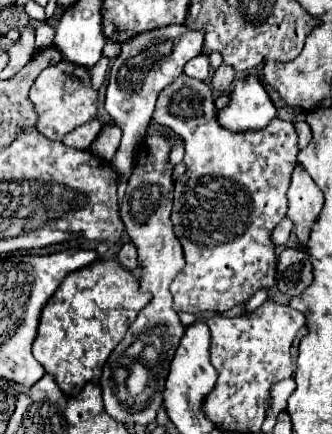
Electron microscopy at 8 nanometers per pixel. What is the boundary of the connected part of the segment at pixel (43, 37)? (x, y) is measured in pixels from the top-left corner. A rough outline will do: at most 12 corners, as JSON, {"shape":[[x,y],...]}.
{"shape":[[49,24],[37,26],[35,44],[47,48],[53,44],[55,28]]}

